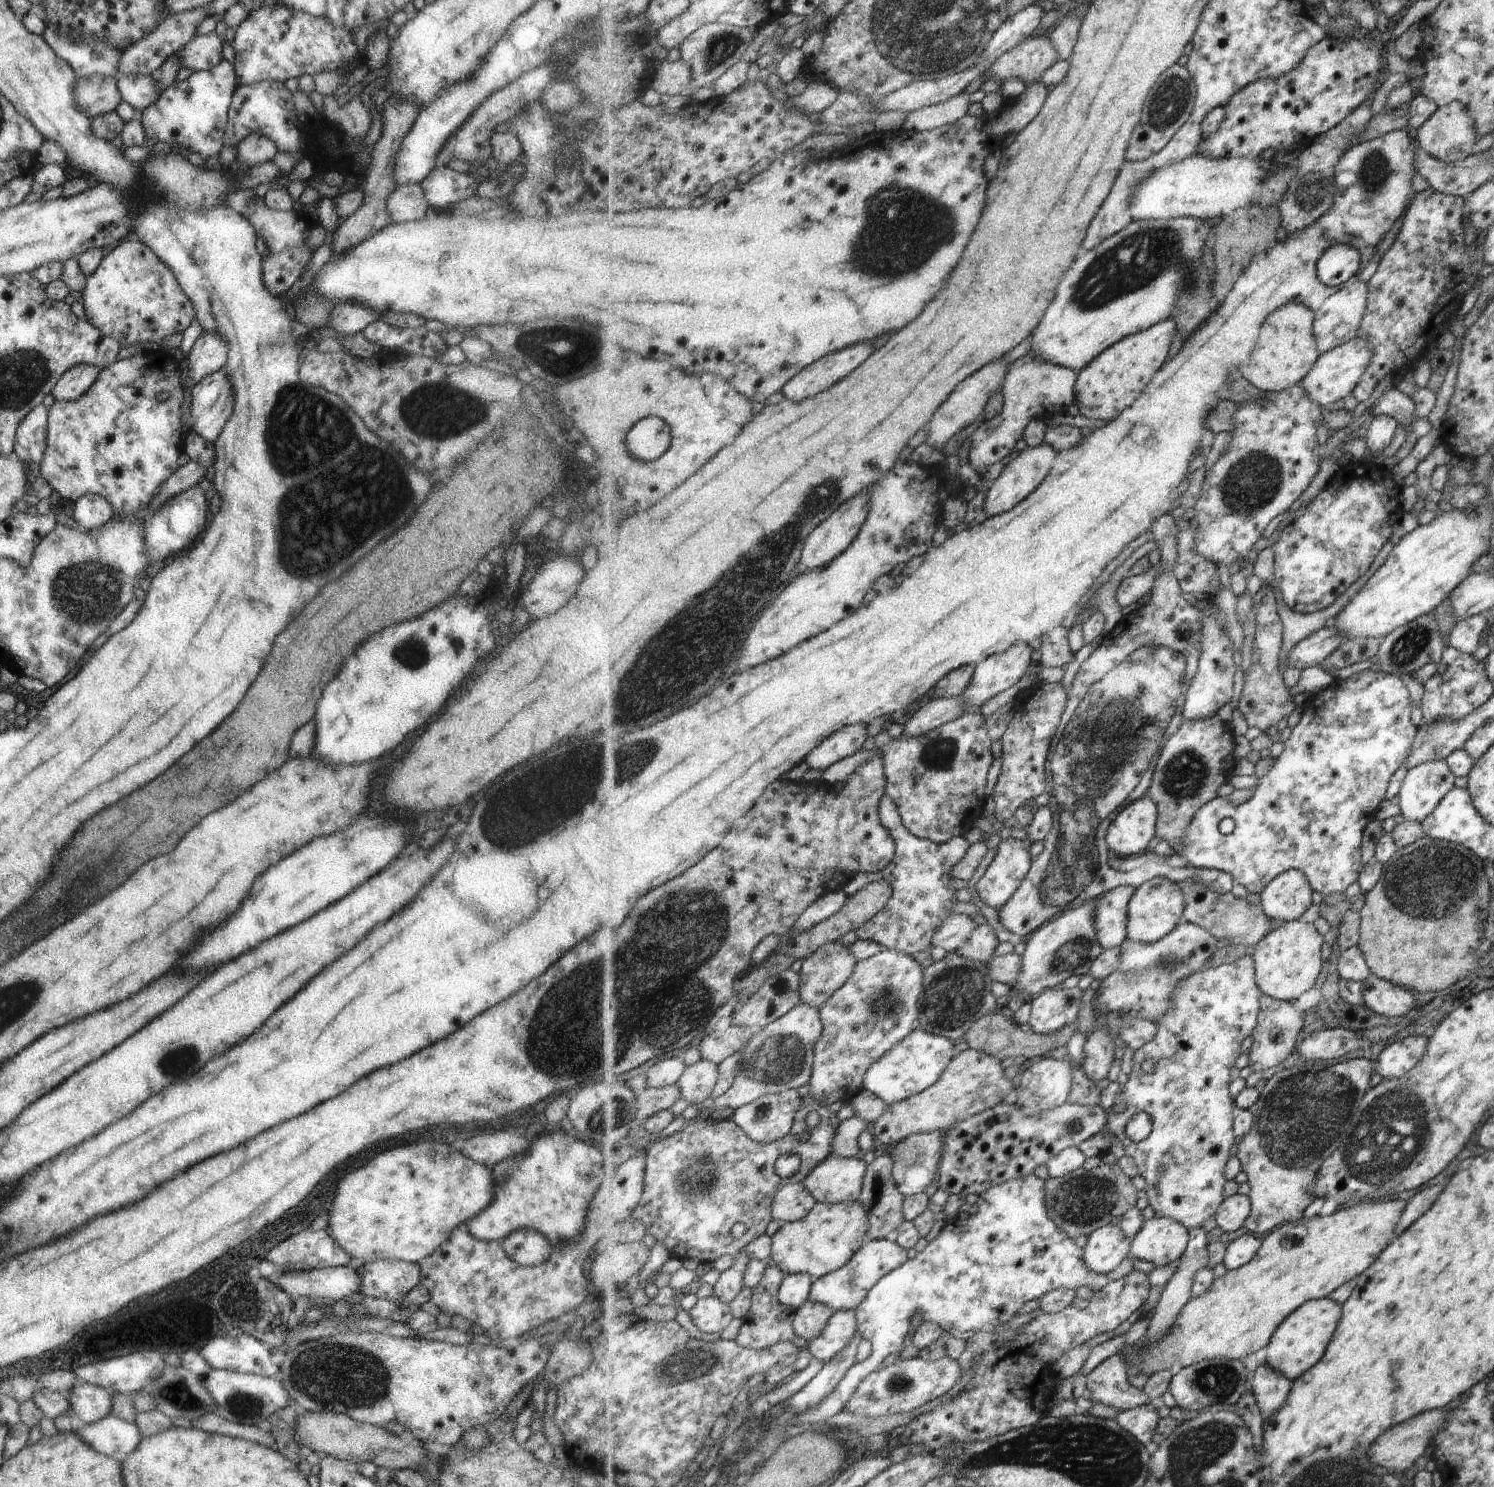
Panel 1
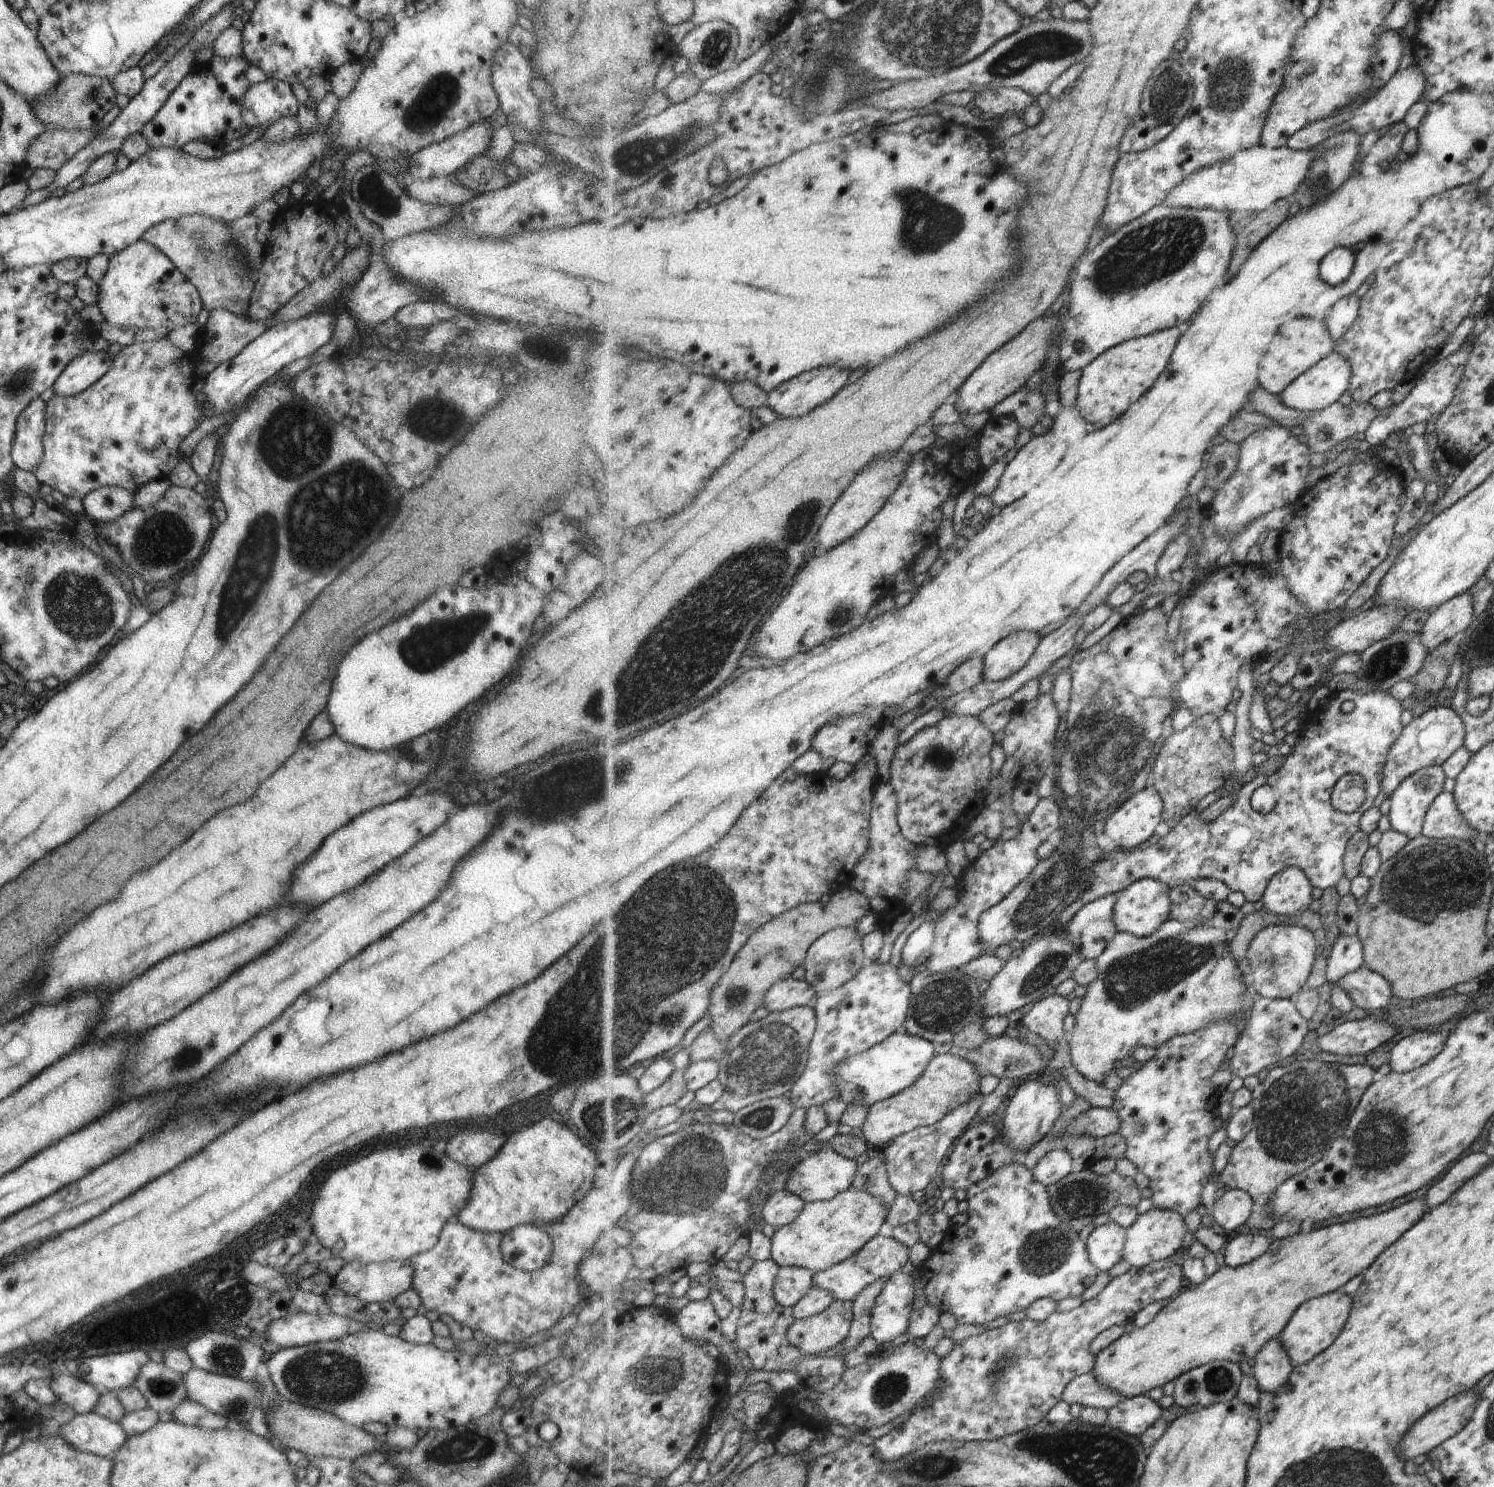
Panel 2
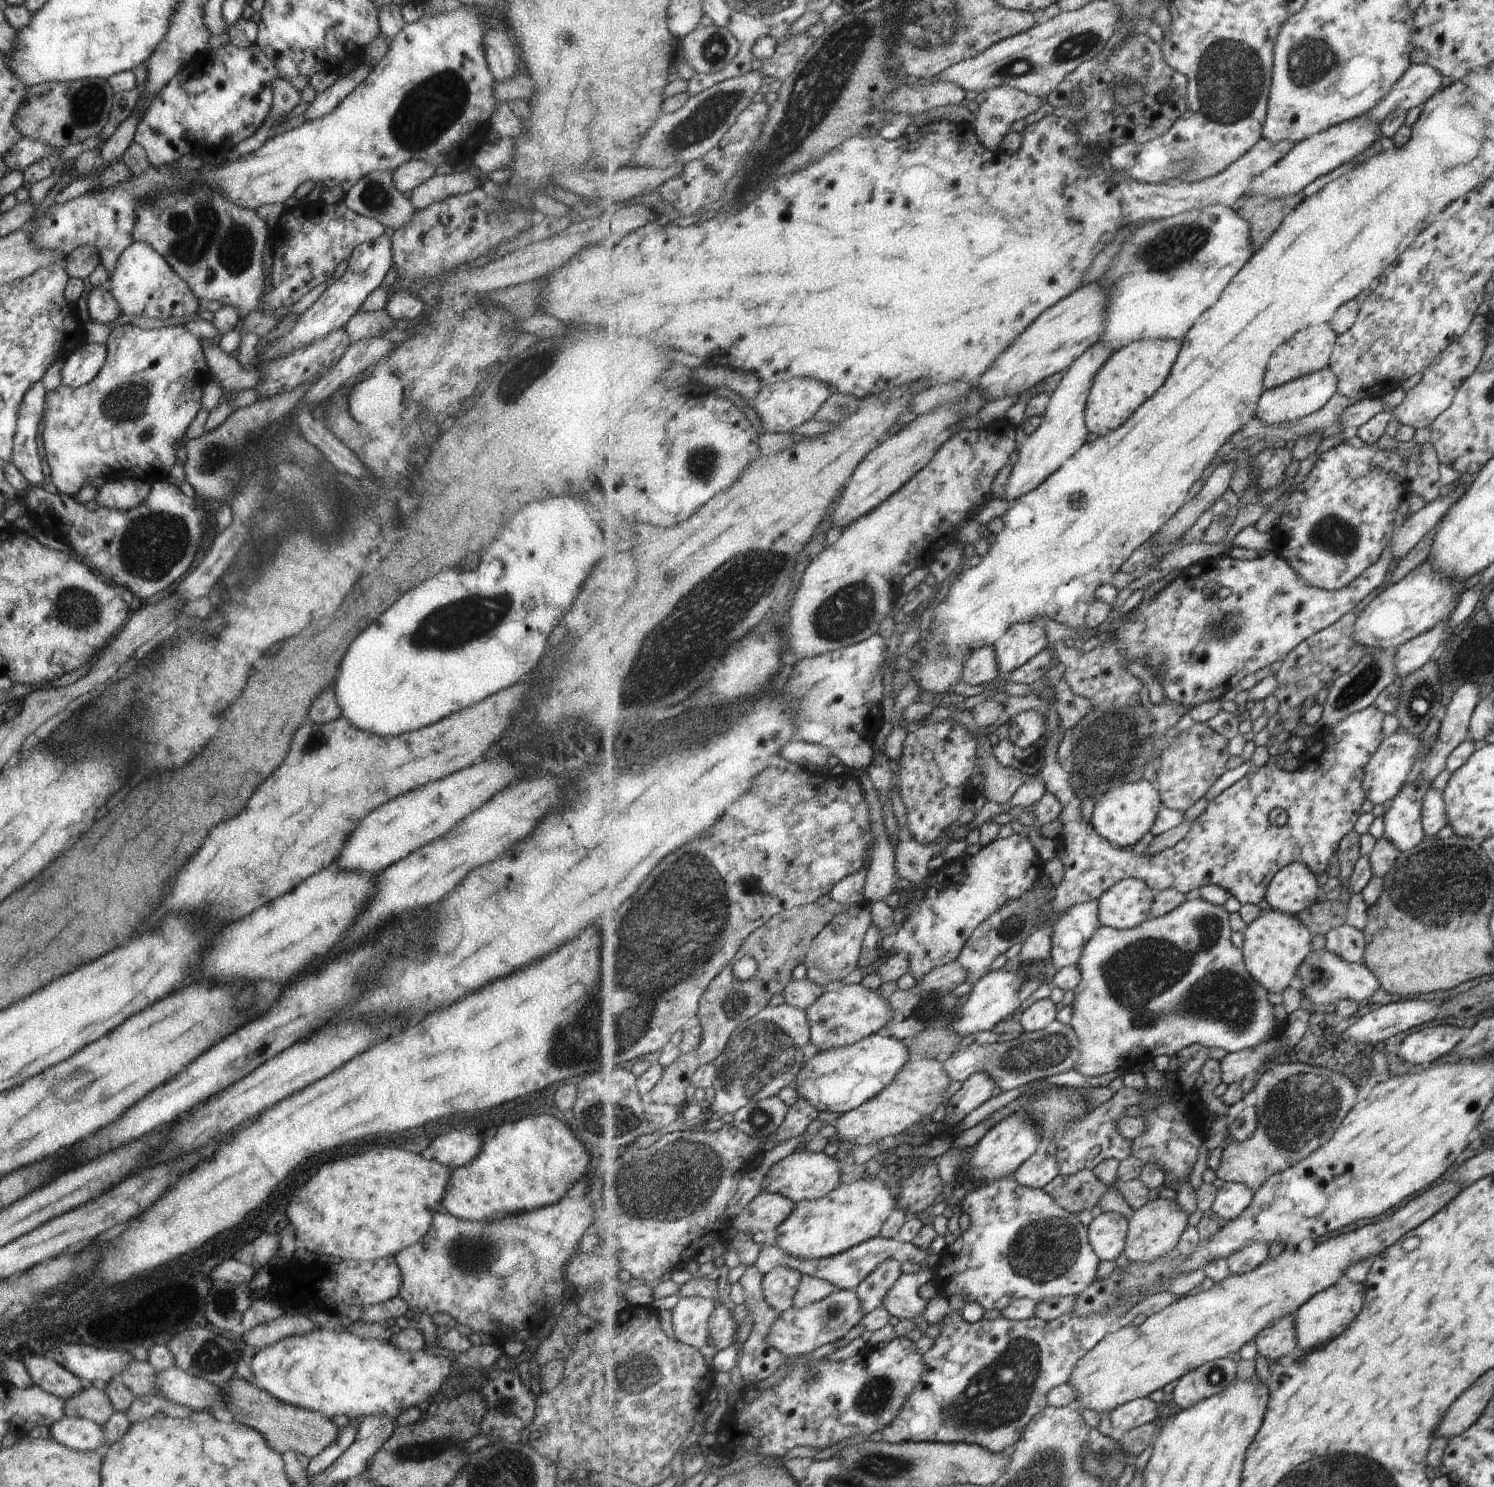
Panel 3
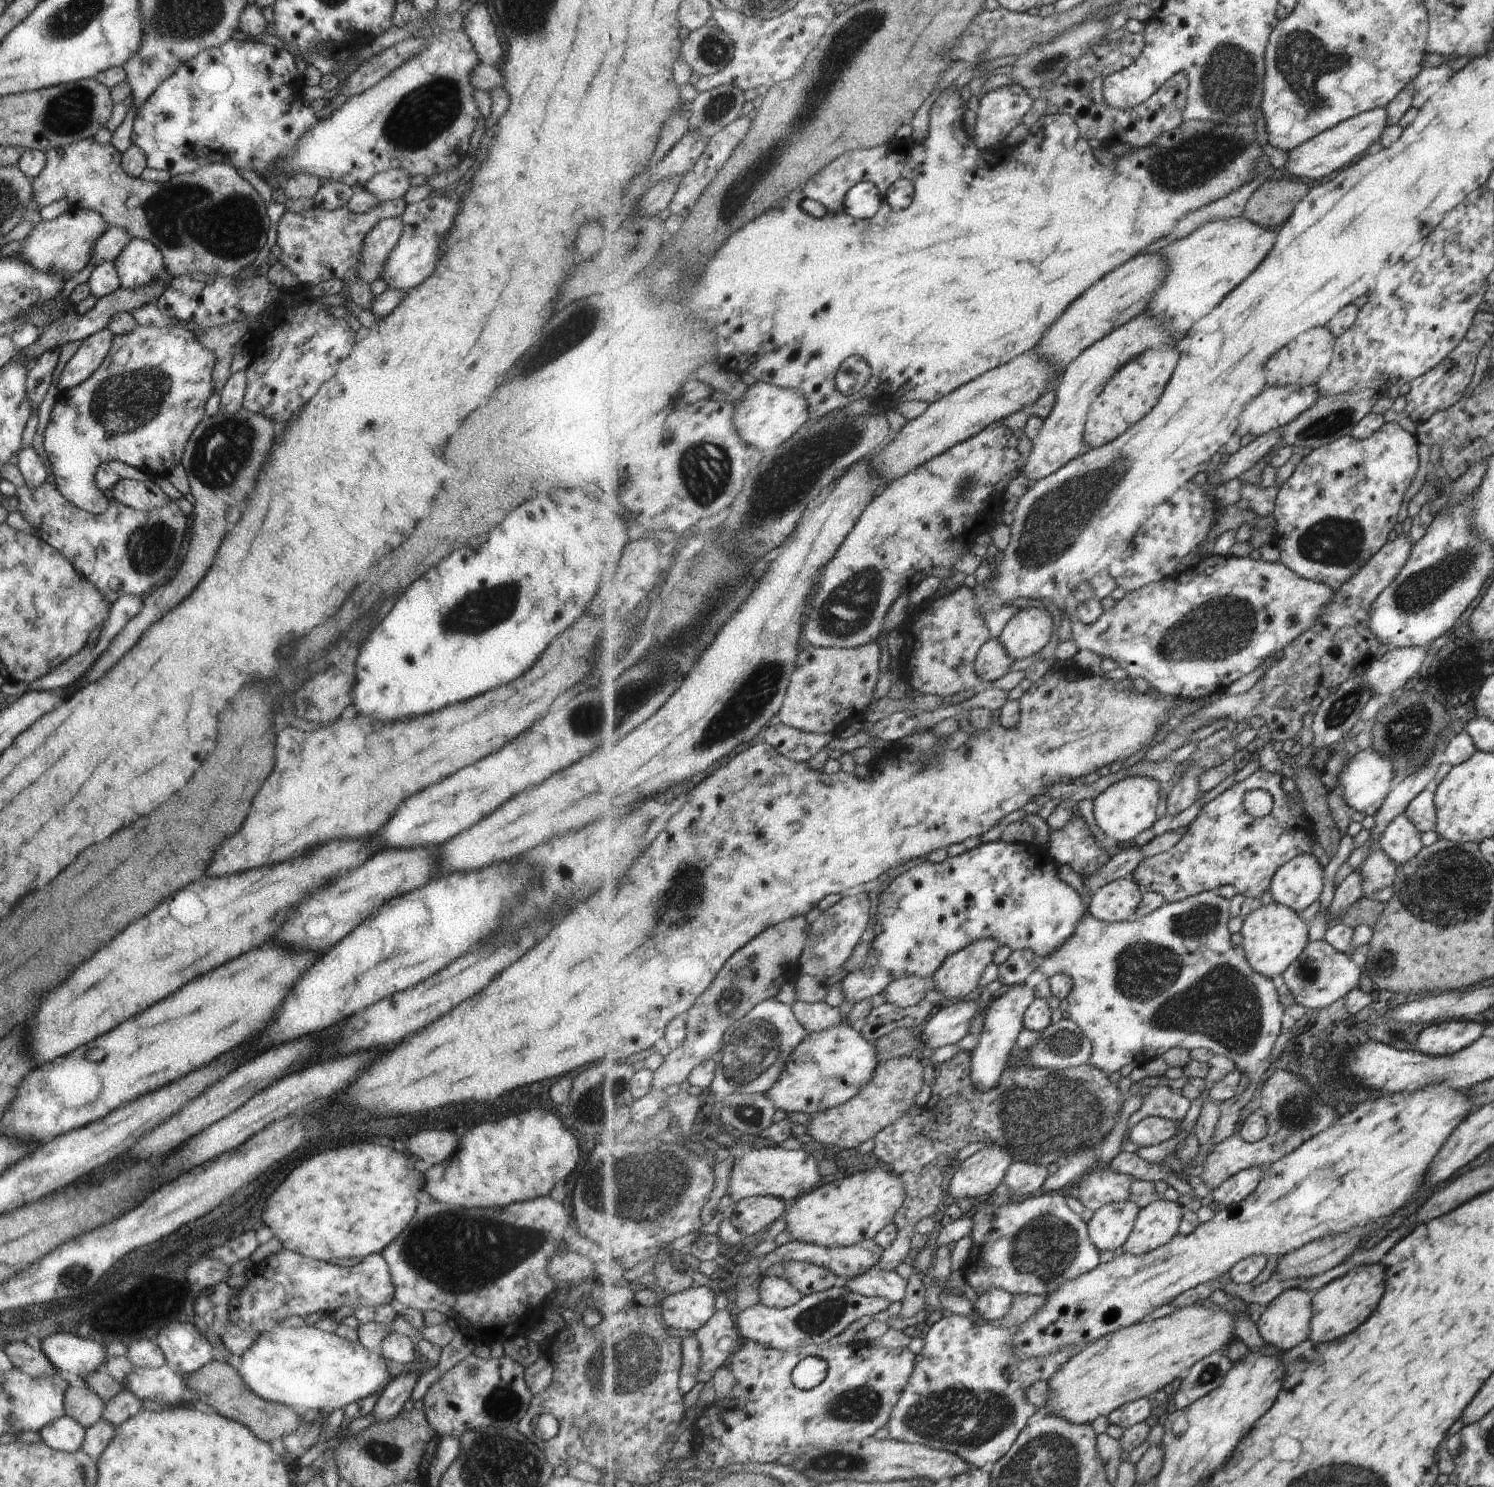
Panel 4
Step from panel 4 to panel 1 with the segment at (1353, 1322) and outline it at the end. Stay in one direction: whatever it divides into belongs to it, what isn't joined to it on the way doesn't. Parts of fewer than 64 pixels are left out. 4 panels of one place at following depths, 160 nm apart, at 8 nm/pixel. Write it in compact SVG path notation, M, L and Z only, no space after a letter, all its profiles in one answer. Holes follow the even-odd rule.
M1325 1297L1307 1301L1275 1331L1270 1345L1262 1354L1262 1360L1294 1382L1323 1360L1341 1320L1342 1306L1335 1299Z

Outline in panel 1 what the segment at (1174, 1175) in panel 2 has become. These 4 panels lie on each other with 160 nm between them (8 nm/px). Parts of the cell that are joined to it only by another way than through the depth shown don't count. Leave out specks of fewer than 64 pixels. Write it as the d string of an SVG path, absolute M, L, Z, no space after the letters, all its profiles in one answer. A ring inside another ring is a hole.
M1252 953L1240 958L1236 963L1211 967L1183 979L1174 993L1174 1008L1158 1022L1158 1030L1153 1040L1144 1044L1134 1054L1134 1064L1130 1072L1131 1075L1121 1088L1121 1092L1118 1093L1116 1099L1116 1103L1124 1102L1126 1109L1122 1112L1115 1112L1115 1108L1113 1107L1107 1110L1109 1114L1107 1129L1109 1129L1117 1138L1119 1151L1136 1160L1139 1175L1145 1177L1145 1180L1147 1181L1145 1191L1147 1191L1150 1206L1157 1217L1169 1217L1175 1219L1177 1222L1183 1223L1188 1229L1201 1227L1209 1220L1209 1218L1211 1218L1211 1216L1214 1217L1214 1214L1218 1212L1219 1205L1225 1200L1223 1197L1223 1186L1225 1186L1225 1182L1227 1182L1227 1178L1225 1178L1225 1166L1227 1166L1229 1158L1232 1157L1231 1148L1233 1148L1233 1144L1239 1142L1239 1139L1237 1139L1234 1133L1234 1120L1239 1110L1238 1108L1233 1108L1233 1100L1231 1100L1231 1094L1229 1094L1231 1068L1235 1066L1237 1058L1241 1056L1241 1044L1243 1044L1243 1040L1245 1040L1246 1036L1252 1036L1255 1032L1259 1022L1259 1013L1262 1008L1260 1005L1260 998L1263 995L1264 992L1259 988L1259 985L1256 982L1255 959L1253 958ZM1148 1058L1153 1060L1154 1063L1154 1071L1151 1074L1143 1073L1143 1068L1141 1068L1143 1061ZM1140 1112L1148 1112L1151 1114L1154 1129L1149 1135L1149 1138L1146 1138L1143 1142L1136 1143L1126 1135L1126 1122L1129 1122L1131 1118Z

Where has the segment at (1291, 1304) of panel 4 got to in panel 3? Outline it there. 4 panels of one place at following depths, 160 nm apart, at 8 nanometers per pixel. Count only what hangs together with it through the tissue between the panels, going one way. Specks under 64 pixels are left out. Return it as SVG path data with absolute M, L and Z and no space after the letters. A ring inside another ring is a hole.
M1291 1313L1272 1322L1257 1335L1255 1343L1257 1352L1272 1361L1293 1354L1298 1348L1295 1314Z

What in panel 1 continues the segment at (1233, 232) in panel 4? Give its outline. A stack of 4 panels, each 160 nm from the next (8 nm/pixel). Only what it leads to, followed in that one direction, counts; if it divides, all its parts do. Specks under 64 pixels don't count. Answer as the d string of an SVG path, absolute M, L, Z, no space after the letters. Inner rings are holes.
M1195 217L1131 221L1126 229L1091 250L1083 250L1062 276L1054 301L1032 333L1029 353L1034 357L1081 372L1102 352L1124 338L1169 320L1178 308L1186 282L1186 262L1201 261L1214 223Z

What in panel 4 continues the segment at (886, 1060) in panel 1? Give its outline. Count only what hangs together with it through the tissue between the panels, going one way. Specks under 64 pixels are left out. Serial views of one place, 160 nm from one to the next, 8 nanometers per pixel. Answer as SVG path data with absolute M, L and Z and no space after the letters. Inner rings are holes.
M837 1025L818 1033L810 1033L791 1053L778 1084L767 1091L766 1095L780 1113L805 1112L814 1115L842 1105L858 1095L870 1083L880 1064L874 1043L851 1025Z

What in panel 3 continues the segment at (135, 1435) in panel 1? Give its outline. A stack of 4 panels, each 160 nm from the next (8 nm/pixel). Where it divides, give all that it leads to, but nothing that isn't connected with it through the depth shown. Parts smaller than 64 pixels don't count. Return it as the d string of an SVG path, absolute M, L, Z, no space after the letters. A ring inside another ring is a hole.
M66 1417L52 1422L48 1435L65 1448L74 1451L95 1451L104 1447L104 1436L101 1426L83 1417Z

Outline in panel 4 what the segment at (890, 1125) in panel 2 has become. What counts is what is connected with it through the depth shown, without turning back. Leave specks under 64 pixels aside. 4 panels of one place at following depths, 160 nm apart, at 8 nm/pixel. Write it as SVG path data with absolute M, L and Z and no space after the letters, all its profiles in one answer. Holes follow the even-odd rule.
M918 1055L902 1056L901 1058L885 1061L878 1066L870 1083L865 1085L858 1095L850 1098L849 1101L844 1102L842 1105L812 1115L806 1126L807 1134L811 1135L814 1140L826 1144L827 1149L832 1149L841 1154L847 1154L856 1150L857 1146L861 1146L865 1140L874 1139L881 1130L892 1122L899 1120L915 1106L915 1096L921 1092L925 1072L926 1069L921 1066Z

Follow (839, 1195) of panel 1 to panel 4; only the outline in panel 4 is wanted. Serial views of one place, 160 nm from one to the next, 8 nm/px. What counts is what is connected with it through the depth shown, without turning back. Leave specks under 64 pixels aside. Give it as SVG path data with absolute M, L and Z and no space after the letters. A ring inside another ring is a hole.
M748 1147L742 1157L734 1160L726 1192L735 1202L757 1195L793 1200L801 1192L809 1192L811 1188L819 1186L821 1172L818 1163L811 1153L802 1149L790 1151L780 1147Z

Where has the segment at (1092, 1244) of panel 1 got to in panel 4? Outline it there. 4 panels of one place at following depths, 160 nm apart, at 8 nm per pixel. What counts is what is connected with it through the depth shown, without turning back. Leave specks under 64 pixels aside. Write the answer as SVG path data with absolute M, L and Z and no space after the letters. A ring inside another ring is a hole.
M1129 1199L1105 1205L1093 1212L1088 1226L1095 1246L1100 1251L1123 1248L1133 1232L1140 1212L1139 1205Z

